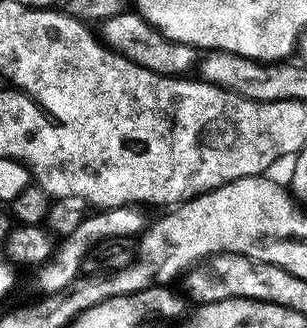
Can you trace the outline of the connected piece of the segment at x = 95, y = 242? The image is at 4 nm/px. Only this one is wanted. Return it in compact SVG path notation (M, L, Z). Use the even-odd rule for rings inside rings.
M127 204L117 208L102 208L85 216L84 221L74 229L74 234L63 237L59 241L52 258L47 263L39 265L41 288L46 292L52 292L51 294L63 292L76 281L77 276L81 275L84 260L97 246L110 240L139 237L150 223L149 217L144 217L144 212L143 207Z

